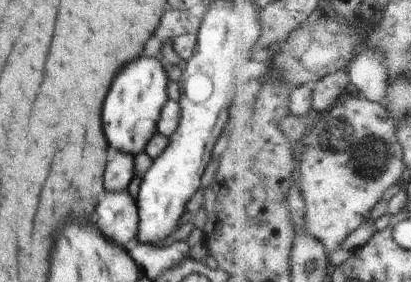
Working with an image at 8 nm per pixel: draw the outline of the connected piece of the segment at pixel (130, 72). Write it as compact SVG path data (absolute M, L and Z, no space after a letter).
M141 55L139 59L125 65L119 75L115 75L101 107L103 131L111 147L133 153L134 156L146 151L147 143L157 132L163 106L169 99L167 88L170 80L163 69L164 62L165 60Z

